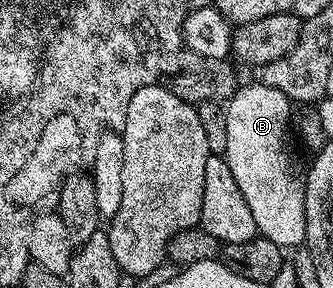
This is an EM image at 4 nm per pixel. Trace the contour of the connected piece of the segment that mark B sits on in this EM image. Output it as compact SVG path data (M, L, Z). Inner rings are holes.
M258 82L240 85L226 107L228 141L224 160L253 213L258 233L284 250L300 247L307 236L304 186L306 181L293 170L287 150L287 130L292 101L281 90Z

